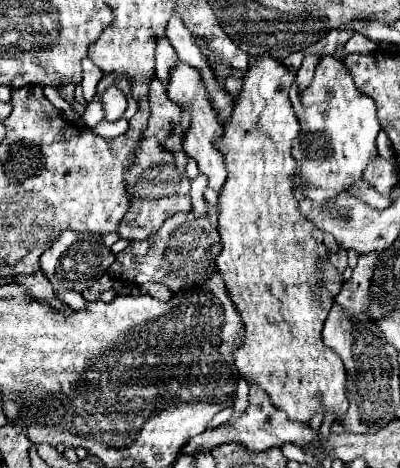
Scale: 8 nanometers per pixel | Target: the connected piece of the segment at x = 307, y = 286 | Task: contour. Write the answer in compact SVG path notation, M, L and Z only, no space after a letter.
M258 56L242 76L242 90L232 96L232 114L218 118L224 134L214 146L218 146L226 158L228 178L218 194L222 252L216 264L246 328L242 350L234 352L234 364L240 376L248 386L260 386L270 396L272 406L286 412L290 420L308 424L318 412L334 412L338 420L348 410L348 398L344 390L346 370L342 358L322 342L322 326L330 312L332 296L340 292L342 274L324 258L328 254L322 242L324 232L300 214L298 200L294 198L298 162L292 156L292 144L300 134L300 122L288 98L294 78L296 70L286 70L286 66L272 56Z

